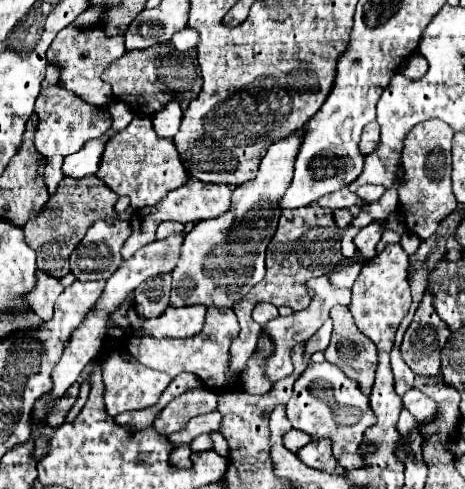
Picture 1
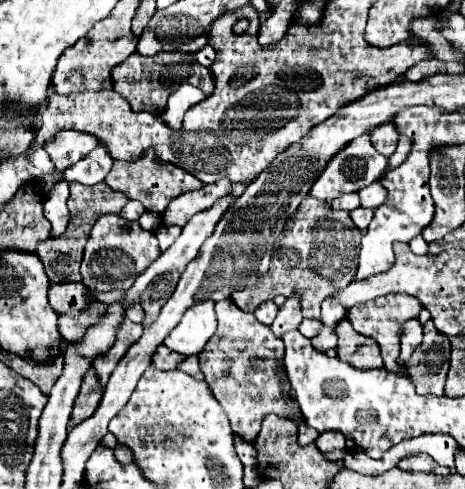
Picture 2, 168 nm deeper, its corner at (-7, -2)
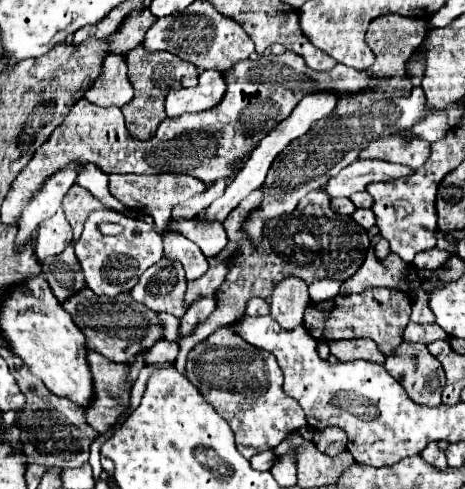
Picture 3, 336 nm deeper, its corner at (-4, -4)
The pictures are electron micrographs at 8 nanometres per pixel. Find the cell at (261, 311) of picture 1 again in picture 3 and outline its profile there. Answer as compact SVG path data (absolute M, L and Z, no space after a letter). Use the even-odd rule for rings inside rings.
M250 299L246 307L246 315L250 317L260 317L260 315L270 315L270 307L264 299Z

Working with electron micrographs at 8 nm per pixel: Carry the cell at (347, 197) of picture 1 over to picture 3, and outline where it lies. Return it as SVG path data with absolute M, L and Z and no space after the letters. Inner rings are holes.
M332 199L332 211L340 213L340 215L352 215L354 209L356 207L350 199Z

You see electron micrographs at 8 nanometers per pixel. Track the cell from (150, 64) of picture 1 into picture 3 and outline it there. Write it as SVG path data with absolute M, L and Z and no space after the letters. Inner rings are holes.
M138 45L136 49L132 49L126 55L126 63L128 63L128 73L130 73L134 89L136 89L136 95L130 103L126 103L122 107L122 113L124 113L128 125L138 125L138 127L128 127L128 131L132 135L136 135L138 139L148 139L156 133L158 123L166 117L164 115L164 99L166 99L168 91L182 89L182 87L194 87L198 83L198 69L166 51L148 53L148 51L144 51L142 45Z

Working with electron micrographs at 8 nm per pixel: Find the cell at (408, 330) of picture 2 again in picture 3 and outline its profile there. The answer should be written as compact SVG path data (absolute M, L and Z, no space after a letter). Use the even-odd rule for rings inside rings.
M408 323L408 327L404 329L404 341L406 343L420 342L425 345L437 340L444 340L448 335L444 335L442 327L436 325L436 323L430 323L430 325L418 325L418 323Z

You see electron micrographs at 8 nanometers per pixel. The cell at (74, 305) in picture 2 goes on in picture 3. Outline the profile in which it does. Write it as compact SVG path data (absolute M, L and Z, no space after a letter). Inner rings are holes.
M84 287L82 291L70 295L62 303L62 307L72 315L72 321L84 333L86 349L96 351L114 363L126 363L136 351L140 351L140 347L148 347L148 343L156 343L158 339L162 339L162 329L154 311L148 311L148 307L140 307L140 303L136 303L130 295L100 299L98 295L92 295L88 287Z

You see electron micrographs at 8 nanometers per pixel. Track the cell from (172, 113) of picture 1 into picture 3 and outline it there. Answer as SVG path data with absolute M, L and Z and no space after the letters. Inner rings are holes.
M216 69L200 73L200 83L192 89L170 89L166 97L166 115L178 117L180 113L206 111L220 103L224 95L224 77Z

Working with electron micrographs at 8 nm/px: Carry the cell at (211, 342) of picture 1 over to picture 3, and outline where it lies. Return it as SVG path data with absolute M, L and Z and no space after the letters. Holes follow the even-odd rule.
M228 325L194 345L186 363L186 377L228 421L236 435L236 447L246 459L274 447L292 429L306 427L302 407L282 389L284 377L276 357L270 351L244 343Z

